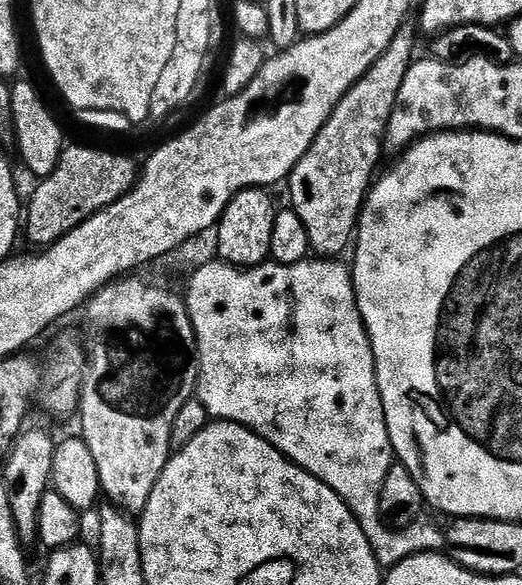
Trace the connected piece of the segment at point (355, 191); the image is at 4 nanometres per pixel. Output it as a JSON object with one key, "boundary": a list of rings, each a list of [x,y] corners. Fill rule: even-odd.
{"boundary":[[[408,22],[397,30],[393,42],[373,62],[373,66],[364,76],[352,86],[341,98],[341,102],[333,110],[333,114],[325,122],[325,126],[317,134],[313,146],[297,162],[297,166],[291,171],[289,185],[291,184],[290,207],[294,209],[298,218],[304,223],[305,231],[311,243],[311,252],[319,258],[339,258],[343,251],[350,249],[353,244],[353,237],[359,227],[359,214],[363,210],[363,201],[376,179],[375,167],[379,164],[379,155],[385,152],[385,141],[387,138],[387,127],[389,118],[397,103],[397,94],[405,82],[405,74],[411,69],[416,59],[415,53],[415,32],[417,28],[414,23]]]}

